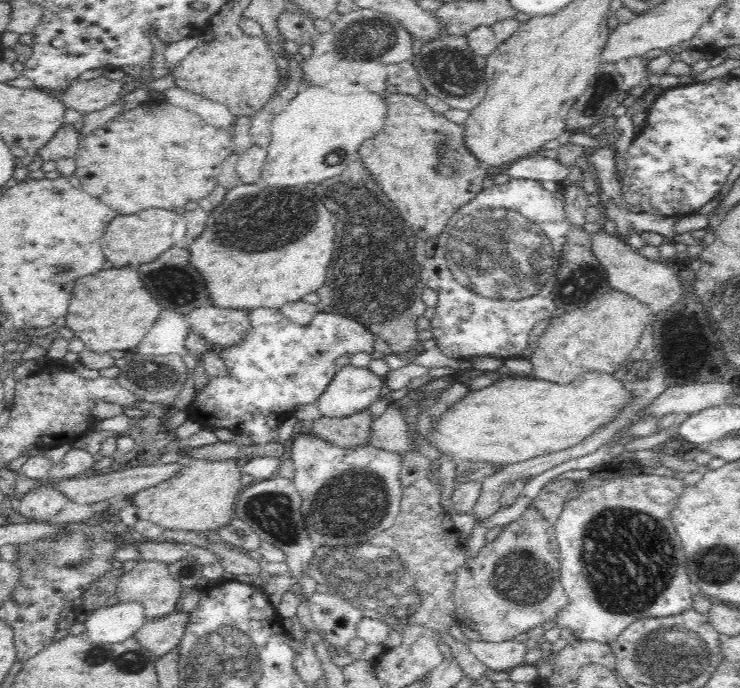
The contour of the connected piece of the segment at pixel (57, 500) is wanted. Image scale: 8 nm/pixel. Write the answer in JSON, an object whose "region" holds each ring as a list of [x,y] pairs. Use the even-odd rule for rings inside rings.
{"region":[[[55,487],[35,488],[19,499],[18,510],[27,521],[33,518],[48,520],[51,516],[56,516],[69,501],[69,498]]]}

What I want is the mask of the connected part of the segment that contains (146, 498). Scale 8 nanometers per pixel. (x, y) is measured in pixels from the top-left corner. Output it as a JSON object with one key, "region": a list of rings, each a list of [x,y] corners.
{"region":[[[189,459],[173,477],[133,495],[138,518],[146,519],[164,530],[215,531],[226,526],[235,516],[234,504],[242,485],[238,459]]]}

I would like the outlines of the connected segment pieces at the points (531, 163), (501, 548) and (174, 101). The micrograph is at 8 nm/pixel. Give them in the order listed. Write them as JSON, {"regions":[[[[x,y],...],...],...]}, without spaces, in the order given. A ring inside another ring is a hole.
{"regions":[[[[534,154],[530,158],[516,160],[504,173],[510,176],[510,179],[526,178],[527,180],[550,181],[560,184],[564,179],[568,178],[570,169],[560,165],[560,162],[556,159]]],[[[554,478],[548,481],[528,505],[522,516],[506,524],[488,537],[477,556],[467,558],[460,570],[456,570],[454,596],[455,616],[459,623],[480,634],[484,642],[504,642],[514,640],[531,628],[554,621],[556,614],[568,604],[568,595],[560,582],[560,547],[556,540],[555,524],[564,503],[579,495],[579,481]]],[[[174,86],[163,90],[160,96],[164,96],[164,101],[171,105],[181,106],[200,115],[208,124],[228,130],[234,126],[236,117],[230,112],[230,109],[226,108],[224,104],[208,100],[200,94],[194,94],[191,90]]]]}

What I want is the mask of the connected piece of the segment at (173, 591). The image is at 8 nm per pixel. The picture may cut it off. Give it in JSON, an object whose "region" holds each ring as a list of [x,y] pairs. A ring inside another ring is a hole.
{"region":[[[140,560],[131,571],[123,574],[116,588],[119,602],[140,602],[144,605],[148,622],[177,612],[185,592],[182,583],[168,572],[167,563],[157,560]]]}

